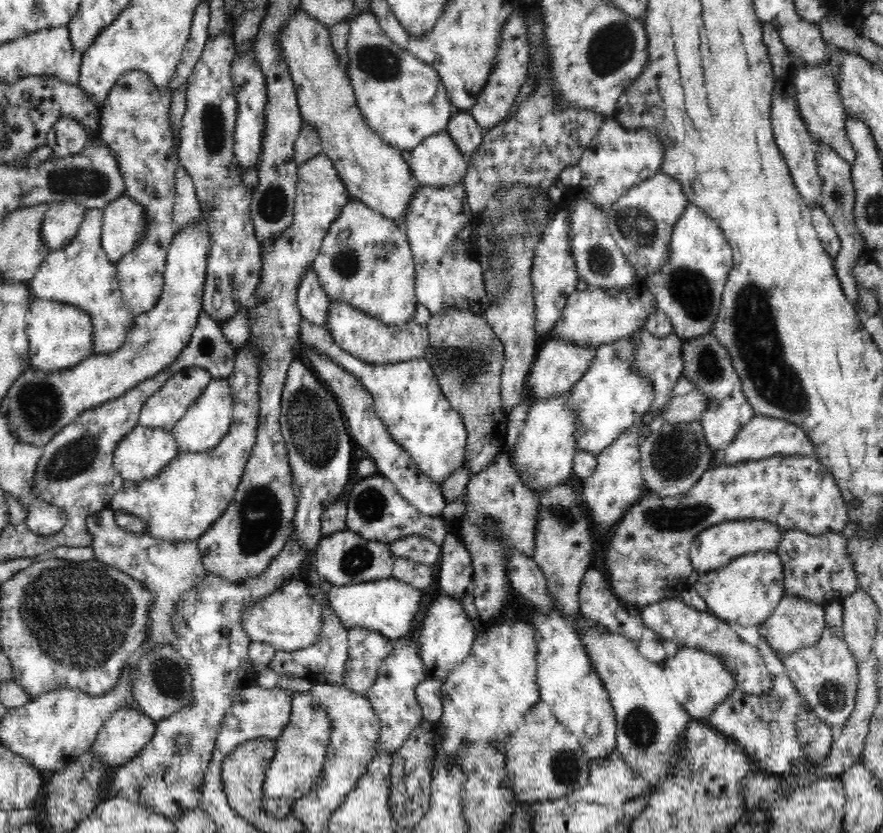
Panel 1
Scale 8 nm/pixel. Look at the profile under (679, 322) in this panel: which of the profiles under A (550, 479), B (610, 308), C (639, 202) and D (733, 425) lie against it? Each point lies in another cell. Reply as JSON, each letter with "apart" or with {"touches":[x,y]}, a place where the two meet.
{"A":"apart","B":{"touches":[651,292]},"C":{"touches":[670,241]},"D":{"touches":[697,337]}}

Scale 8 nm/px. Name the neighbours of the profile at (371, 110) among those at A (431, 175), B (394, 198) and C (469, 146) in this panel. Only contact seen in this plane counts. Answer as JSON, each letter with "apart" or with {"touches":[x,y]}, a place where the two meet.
{"A":{"touches":[426,139]},"B":{"touches":[366,122]},"C":{"touches":[449,121]}}

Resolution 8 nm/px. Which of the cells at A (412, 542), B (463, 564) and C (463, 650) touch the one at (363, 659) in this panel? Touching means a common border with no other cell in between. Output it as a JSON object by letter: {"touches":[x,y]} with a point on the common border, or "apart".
{"A":"apart","B":"apart","C":"apart"}

